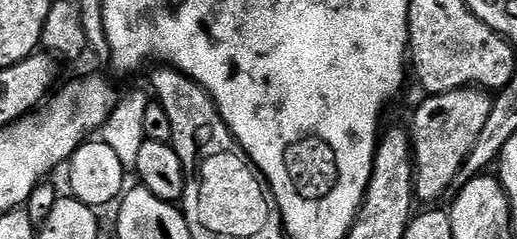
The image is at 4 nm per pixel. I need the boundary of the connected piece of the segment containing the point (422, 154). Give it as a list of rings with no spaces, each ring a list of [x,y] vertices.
[[[476,87],[435,93],[413,113],[413,188],[418,202],[437,203],[441,196],[454,188],[465,156],[479,143],[479,134],[491,115],[493,97]]]

